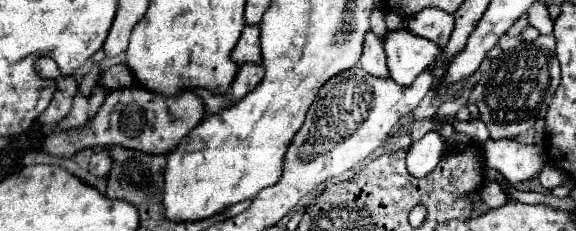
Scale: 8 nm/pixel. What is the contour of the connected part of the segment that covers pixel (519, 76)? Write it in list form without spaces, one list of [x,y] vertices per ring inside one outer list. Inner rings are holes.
[[[538,35],[530,43],[520,43],[510,51],[502,51],[492,59],[490,67],[482,73],[482,79],[472,91],[470,103],[480,109],[480,119],[488,123],[490,139],[514,139],[524,135],[538,119],[546,117],[552,103],[552,93],[560,85],[560,67],[556,59],[554,35]],[[490,103],[490,107],[488,107]]]

